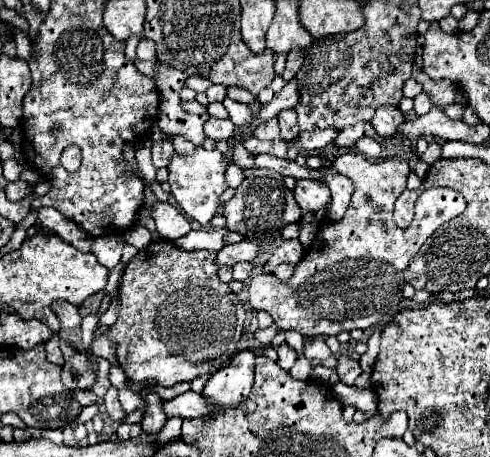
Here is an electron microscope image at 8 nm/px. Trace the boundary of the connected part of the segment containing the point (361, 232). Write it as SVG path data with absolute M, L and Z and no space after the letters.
M341 154L333 164L331 170L347 176L355 184L355 192L351 196L349 208L341 220L329 222L323 220L317 224L315 236L305 250L303 260L297 264L295 274L287 284L277 282L273 274L257 274L247 280L249 292L249 306L253 310L267 310L281 330L297 330L303 336L337 336L339 332L349 332L353 328L371 328L383 316L393 316L403 300L403 286L405 278L403 272L407 264L423 246L423 242L445 222L459 216L465 210L463 196L451 188L429 188L417 200L417 210L413 224L409 228L399 228L393 220L393 204L405 188L409 176L409 164L401 158L385 158L379 162L371 162L361 154Z

